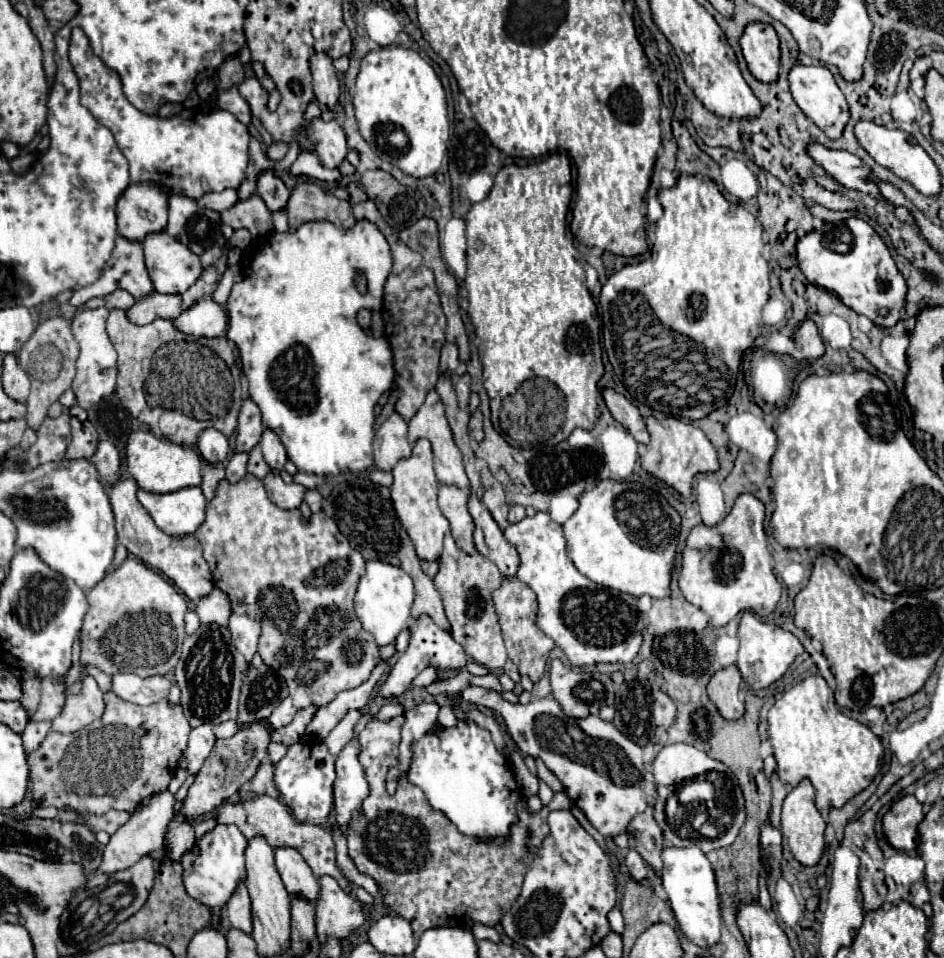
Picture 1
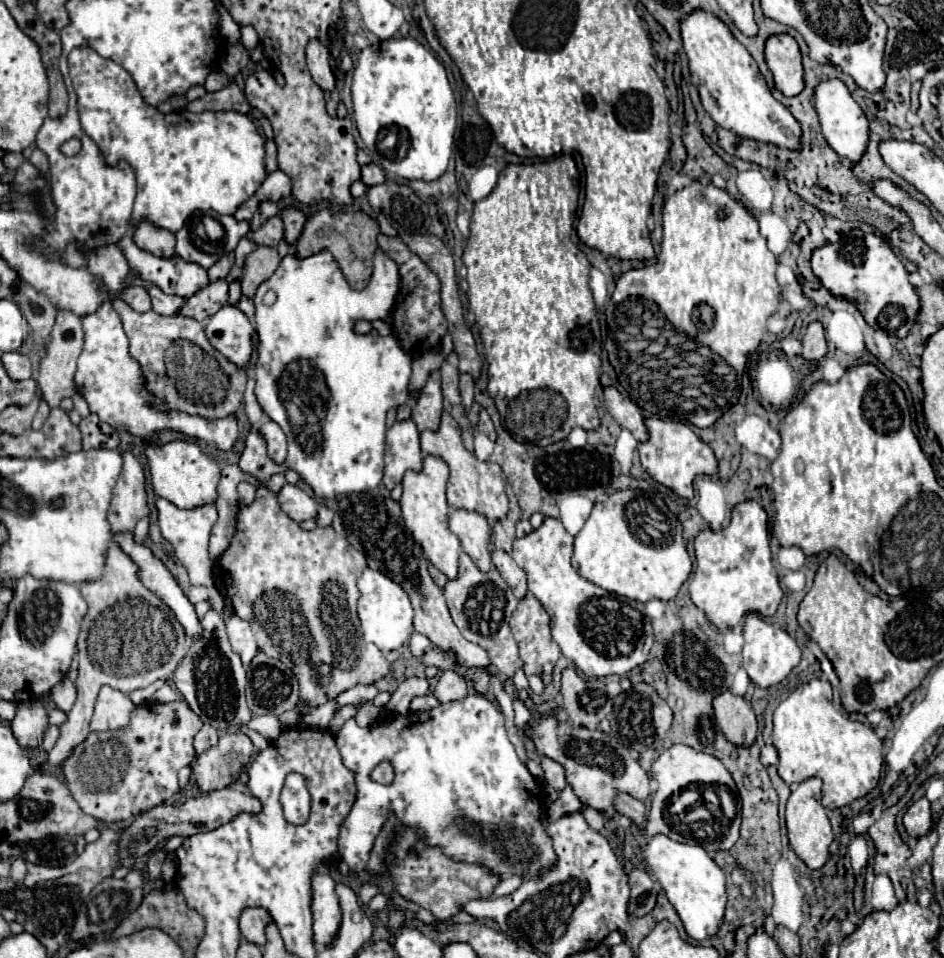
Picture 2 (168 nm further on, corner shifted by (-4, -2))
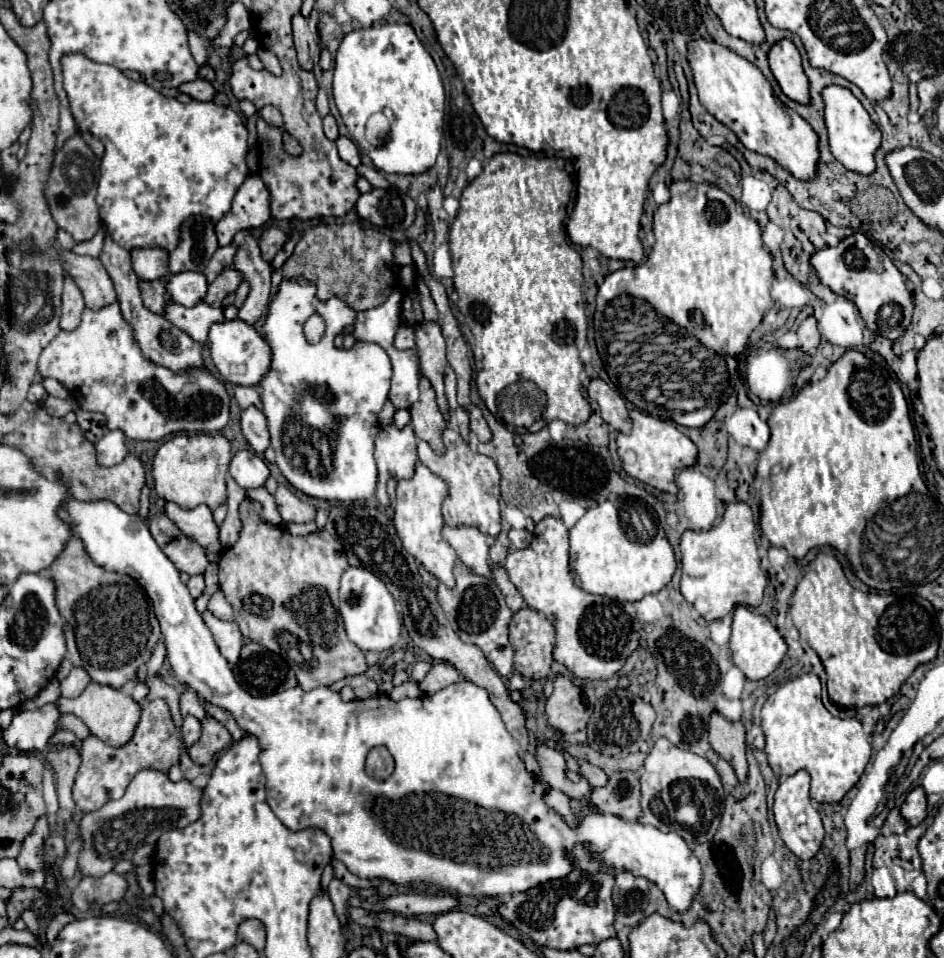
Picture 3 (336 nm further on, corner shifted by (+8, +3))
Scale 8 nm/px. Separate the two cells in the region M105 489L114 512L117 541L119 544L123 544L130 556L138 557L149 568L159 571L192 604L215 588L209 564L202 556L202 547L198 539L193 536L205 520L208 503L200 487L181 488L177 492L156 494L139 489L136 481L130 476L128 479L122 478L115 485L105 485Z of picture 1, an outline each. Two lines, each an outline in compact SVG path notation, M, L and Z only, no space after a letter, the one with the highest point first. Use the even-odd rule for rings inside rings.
M131 478L121 479L115 485L105 485L115 517L117 541L128 550L130 556L138 557L149 568L159 571L183 595L195 604L202 596L215 588L209 564L202 556L202 547L193 535L172 537L156 527L147 510L137 500L138 484Z
M200 487L156 494L137 490L137 500L147 510L156 527L172 537L193 535L204 522L208 501Z

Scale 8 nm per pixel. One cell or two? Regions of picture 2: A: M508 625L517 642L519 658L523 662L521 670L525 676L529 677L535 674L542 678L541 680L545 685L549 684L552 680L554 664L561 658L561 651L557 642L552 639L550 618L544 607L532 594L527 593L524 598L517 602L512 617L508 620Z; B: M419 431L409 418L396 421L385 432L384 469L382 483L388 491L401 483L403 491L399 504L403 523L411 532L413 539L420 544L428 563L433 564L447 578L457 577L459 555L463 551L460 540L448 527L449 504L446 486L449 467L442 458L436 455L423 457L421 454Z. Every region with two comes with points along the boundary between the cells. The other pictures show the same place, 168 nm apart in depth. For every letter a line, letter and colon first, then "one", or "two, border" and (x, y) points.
A: one
B: two, border (423, 457), (421, 468), (418, 471), (409, 469), (401, 477), (401, 482)

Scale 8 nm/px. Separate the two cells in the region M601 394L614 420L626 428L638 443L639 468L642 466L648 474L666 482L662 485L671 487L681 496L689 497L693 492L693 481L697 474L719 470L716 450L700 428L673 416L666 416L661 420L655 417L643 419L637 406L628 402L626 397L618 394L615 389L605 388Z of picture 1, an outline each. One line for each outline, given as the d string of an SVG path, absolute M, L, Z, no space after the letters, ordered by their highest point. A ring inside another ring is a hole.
M605 388L601 394L614 420L630 432L636 443L648 444L649 432L637 406L632 404L633 402L628 402L626 397L618 394L615 389Z
M666 416L661 420L655 417L645 419L650 442L648 444L638 443L639 468L644 468L648 474L662 480L662 485L671 487L681 496L689 497L693 490L694 477L700 472L716 472L719 470L719 461L716 450L706 434L700 428L690 422Z

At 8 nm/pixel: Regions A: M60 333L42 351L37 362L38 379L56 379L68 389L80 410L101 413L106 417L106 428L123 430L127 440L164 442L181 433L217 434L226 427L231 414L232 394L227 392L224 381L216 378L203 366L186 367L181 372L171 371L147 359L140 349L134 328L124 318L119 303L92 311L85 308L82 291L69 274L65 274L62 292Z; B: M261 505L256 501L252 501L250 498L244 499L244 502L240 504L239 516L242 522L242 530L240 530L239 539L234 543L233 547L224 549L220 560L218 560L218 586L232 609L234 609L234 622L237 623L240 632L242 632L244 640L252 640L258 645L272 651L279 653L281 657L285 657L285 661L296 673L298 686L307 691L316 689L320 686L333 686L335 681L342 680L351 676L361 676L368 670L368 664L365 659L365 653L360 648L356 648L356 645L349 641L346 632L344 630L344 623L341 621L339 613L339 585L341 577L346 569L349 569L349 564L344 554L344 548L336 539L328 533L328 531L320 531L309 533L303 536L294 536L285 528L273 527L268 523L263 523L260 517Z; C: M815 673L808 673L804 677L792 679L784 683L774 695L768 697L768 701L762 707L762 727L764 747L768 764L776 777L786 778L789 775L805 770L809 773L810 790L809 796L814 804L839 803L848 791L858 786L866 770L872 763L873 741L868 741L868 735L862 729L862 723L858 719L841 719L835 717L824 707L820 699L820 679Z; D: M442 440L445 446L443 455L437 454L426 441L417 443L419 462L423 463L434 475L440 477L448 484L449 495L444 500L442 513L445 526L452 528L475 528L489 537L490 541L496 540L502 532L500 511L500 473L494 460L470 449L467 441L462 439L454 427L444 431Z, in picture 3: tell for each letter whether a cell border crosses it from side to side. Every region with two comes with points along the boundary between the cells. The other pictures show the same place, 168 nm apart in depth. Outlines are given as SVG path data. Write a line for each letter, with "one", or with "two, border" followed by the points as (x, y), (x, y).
A: two, border (85, 308), (80, 314), (79, 323), (74, 328), (71, 330), (61, 330)
B: one
C: one
D: one

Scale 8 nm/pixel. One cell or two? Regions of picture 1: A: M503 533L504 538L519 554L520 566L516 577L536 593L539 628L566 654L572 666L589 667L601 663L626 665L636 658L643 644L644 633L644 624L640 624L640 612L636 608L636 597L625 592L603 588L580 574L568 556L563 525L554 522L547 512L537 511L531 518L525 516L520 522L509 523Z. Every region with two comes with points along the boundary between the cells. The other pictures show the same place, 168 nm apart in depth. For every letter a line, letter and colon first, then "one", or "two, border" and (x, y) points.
A: one

